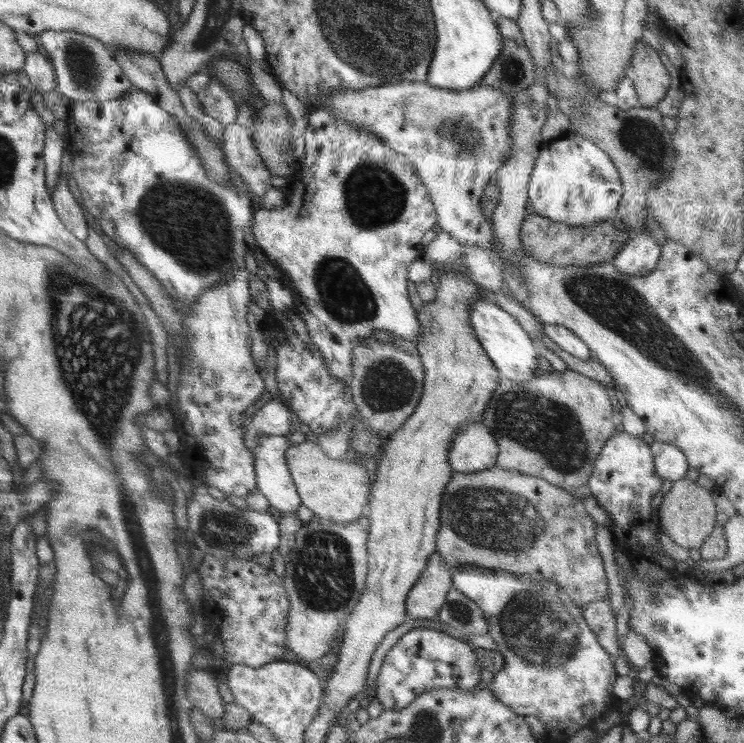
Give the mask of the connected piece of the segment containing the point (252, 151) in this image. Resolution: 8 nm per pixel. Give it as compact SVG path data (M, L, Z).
M236 122L226 125L222 152L228 166L248 184L251 192L262 197L271 188L271 173L265 168L252 141L249 127Z

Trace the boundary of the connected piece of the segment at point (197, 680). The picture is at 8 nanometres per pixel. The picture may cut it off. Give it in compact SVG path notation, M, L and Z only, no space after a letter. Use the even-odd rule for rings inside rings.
M190 670L185 677L186 696L205 716L222 718L226 702L220 697L217 682L209 671Z

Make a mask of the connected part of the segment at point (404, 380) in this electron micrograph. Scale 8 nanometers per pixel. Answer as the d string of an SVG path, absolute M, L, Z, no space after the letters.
M368 337L352 350L352 380L348 386L359 417L374 430L391 435L417 410L424 386L420 356L408 354L394 342Z

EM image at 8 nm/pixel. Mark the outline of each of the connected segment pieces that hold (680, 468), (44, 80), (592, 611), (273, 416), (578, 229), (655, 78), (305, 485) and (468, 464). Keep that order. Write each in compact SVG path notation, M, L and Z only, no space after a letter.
M649 440L657 473L670 481L686 477L690 463L682 450L668 442Z
M41 49L36 52L26 52L24 72L30 79L31 89L38 89L47 94L55 95L57 88L56 75L51 61Z
M607 600L588 603L583 610L583 618L598 643L611 655L613 660L620 658L622 647L618 644L617 619Z
M281 398L272 399L259 410L254 416L241 416L244 425L244 444L248 448L258 446L258 437L262 433L268 435L285 435L296 426L296 416L288 408Z
M536 213L528 215L520 227L521 246L525 254L552 266L590 266L611 261L630 239L630 232L614 227L613 219L594 223L590 226L568 226L566 222L554 222Z
M636 41L630 67L634 74L633 85L640 106L654 107L664 98L670 86L668 70L660 61L658 52L648 43Z
M310 440L291 445L285 455L301 504L312 510L316 517L322 517L336 524L344 524L366 513L373 481L370 480L368 470L360 459L353 458L351 455L342 459L330 459L318 443Z
M470 421L456 431L448 449L448 460L454 471L475 473L497 464L498 444L484 426L484 422Z

